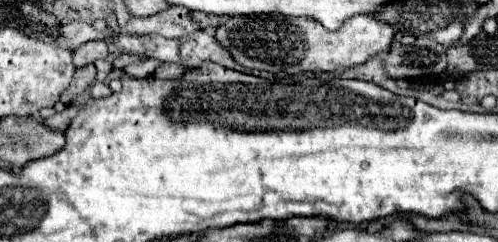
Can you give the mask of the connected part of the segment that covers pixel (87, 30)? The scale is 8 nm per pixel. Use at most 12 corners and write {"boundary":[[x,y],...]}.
{"boundary":[[78,21],[62,25],[54,45],[76,49],[86,41],[112,37]]}

